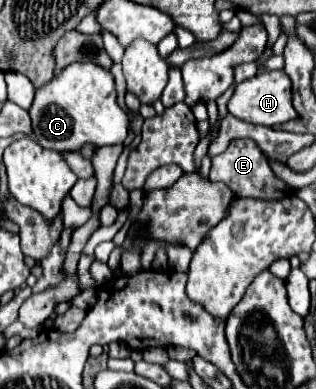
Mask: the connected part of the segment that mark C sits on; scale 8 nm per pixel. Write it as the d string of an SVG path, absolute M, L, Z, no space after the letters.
M74 62L38 88L28 112L32 118L34 140L40 142L40 146L58 152L78 152L86 144L92 144L94 148L122 144L130 124L128 114L116 102L114 76L110 70L92 62Z

